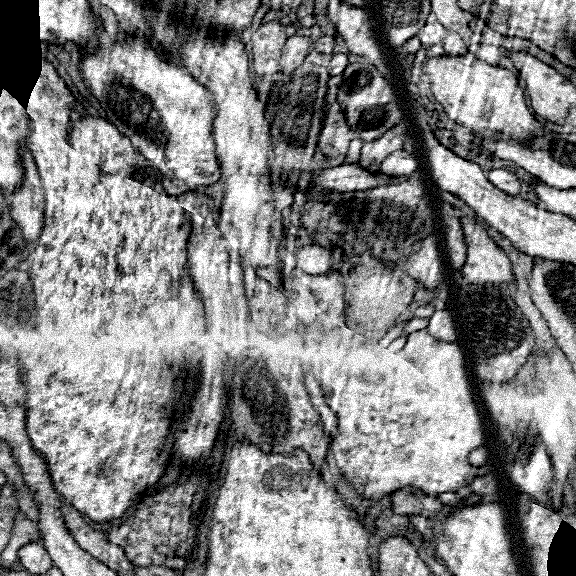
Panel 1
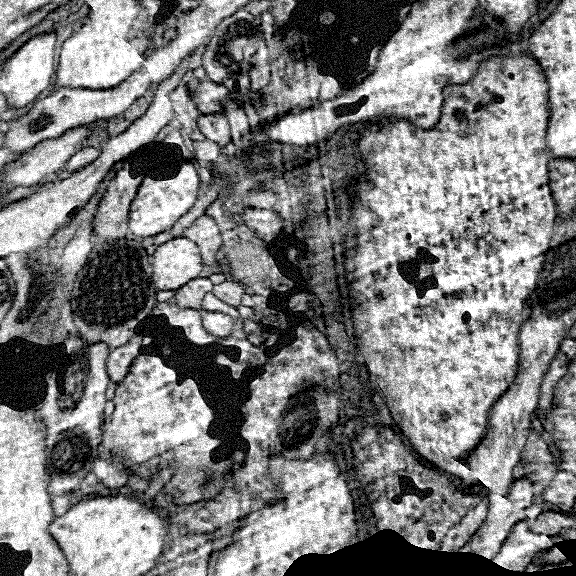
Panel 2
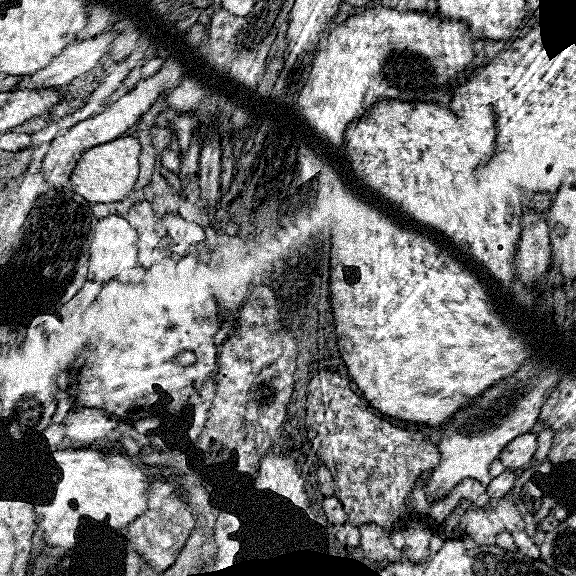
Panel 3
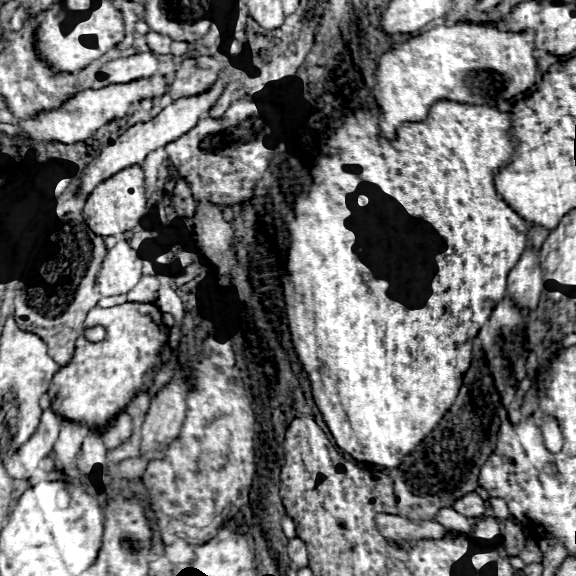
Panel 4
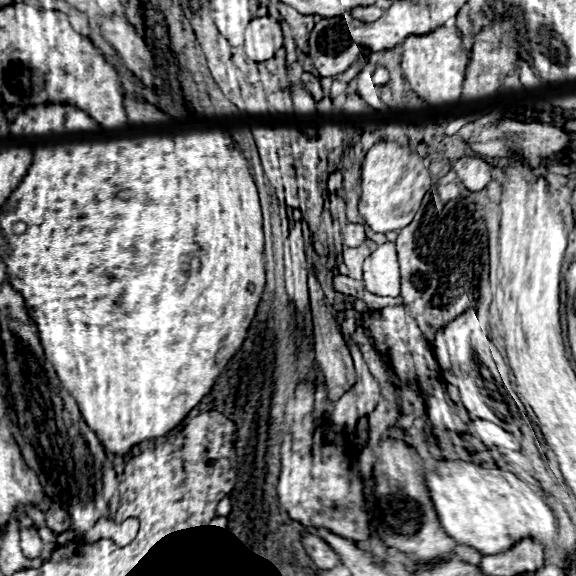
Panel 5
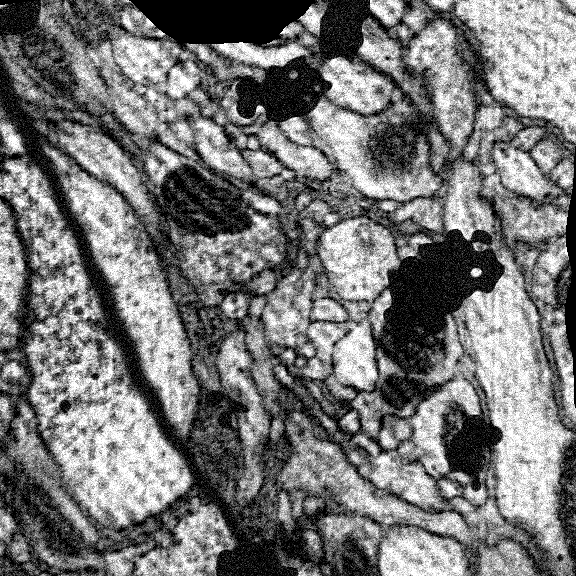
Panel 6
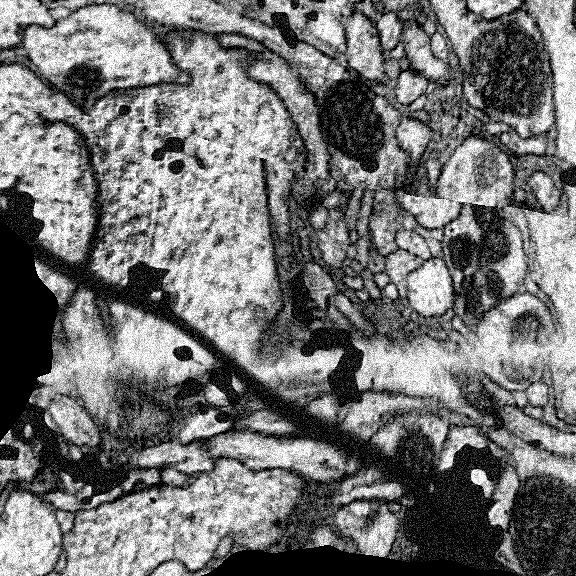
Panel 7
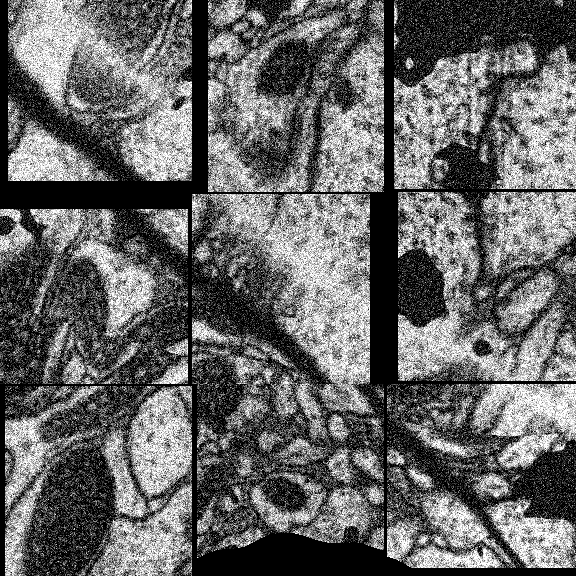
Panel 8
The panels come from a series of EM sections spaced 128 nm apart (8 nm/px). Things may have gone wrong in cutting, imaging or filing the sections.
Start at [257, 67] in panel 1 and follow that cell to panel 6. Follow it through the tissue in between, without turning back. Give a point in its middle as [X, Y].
[145, 61]

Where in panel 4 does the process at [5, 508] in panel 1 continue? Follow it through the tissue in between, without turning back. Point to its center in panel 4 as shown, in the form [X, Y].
[470, 507]

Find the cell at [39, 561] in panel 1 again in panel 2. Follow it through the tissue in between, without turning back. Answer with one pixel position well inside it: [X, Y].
[520, 496]

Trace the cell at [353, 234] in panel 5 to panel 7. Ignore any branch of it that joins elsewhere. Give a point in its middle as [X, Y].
[407, 241]

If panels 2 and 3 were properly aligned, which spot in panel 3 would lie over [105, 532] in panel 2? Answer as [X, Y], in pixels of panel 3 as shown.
[72, 489]

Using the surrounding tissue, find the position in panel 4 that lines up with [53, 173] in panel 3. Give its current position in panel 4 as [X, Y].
[69, 206]

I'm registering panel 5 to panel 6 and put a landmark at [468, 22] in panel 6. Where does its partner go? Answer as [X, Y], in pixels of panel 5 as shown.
[537, 2]

